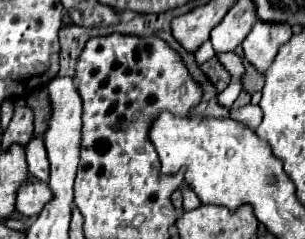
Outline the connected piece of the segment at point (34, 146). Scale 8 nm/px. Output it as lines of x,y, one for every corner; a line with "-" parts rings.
34,137
26,147
26,163
28,163
28,171
32,177
36,177
38,181
48,181
48,157
46,157
46,147
44,141
40,137

